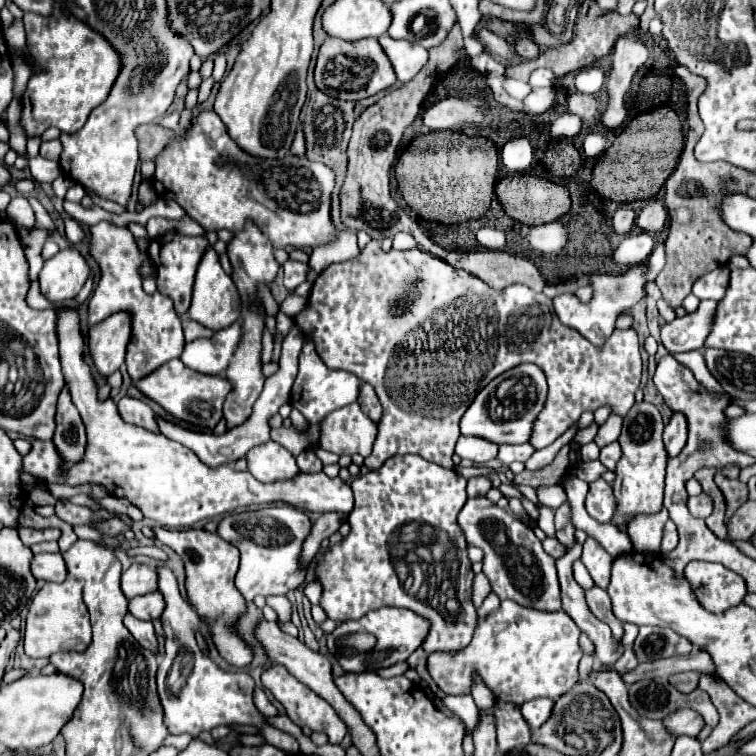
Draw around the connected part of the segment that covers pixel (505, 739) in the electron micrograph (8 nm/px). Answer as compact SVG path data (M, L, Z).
M497 702L493 706L495 722L497 722L497 744L501 754L511 750L521 750L531 742L531 728L523 720L517 706L507 706L505 702Z

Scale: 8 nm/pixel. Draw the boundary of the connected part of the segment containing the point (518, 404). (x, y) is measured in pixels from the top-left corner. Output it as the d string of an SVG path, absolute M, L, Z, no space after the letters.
M521 364L515 370L503 372L499 378L489 382L471 402L463 414L459 428L463 436L479 436L497 446L501 444L523 444L529 442L533 432L533 422L543 410L547 396L547 380L539 366Z

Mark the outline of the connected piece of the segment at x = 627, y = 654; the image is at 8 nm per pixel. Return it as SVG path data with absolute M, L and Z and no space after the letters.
M627 648L627 650L623 652L623 656L619 658L619 662L617 662L613 668L615 668L619 674L625 674L625 672L631 672L637 664L639 664L639 662L637 662L637 658L635 658L633 650L631 650L631 648Z

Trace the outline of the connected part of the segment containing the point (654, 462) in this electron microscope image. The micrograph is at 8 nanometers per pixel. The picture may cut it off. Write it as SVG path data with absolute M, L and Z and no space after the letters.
M649 402L635 404L629 414L625 416L625 428L619 436L619 444L623 448L623 456L615 468L615 482L613 494L617 500L617 510L613 514L613 524L627 532L627 524L639 514L657 514L663 508L663 478L665 478L665 464L667 452L663 446L663 420L659 410Z

